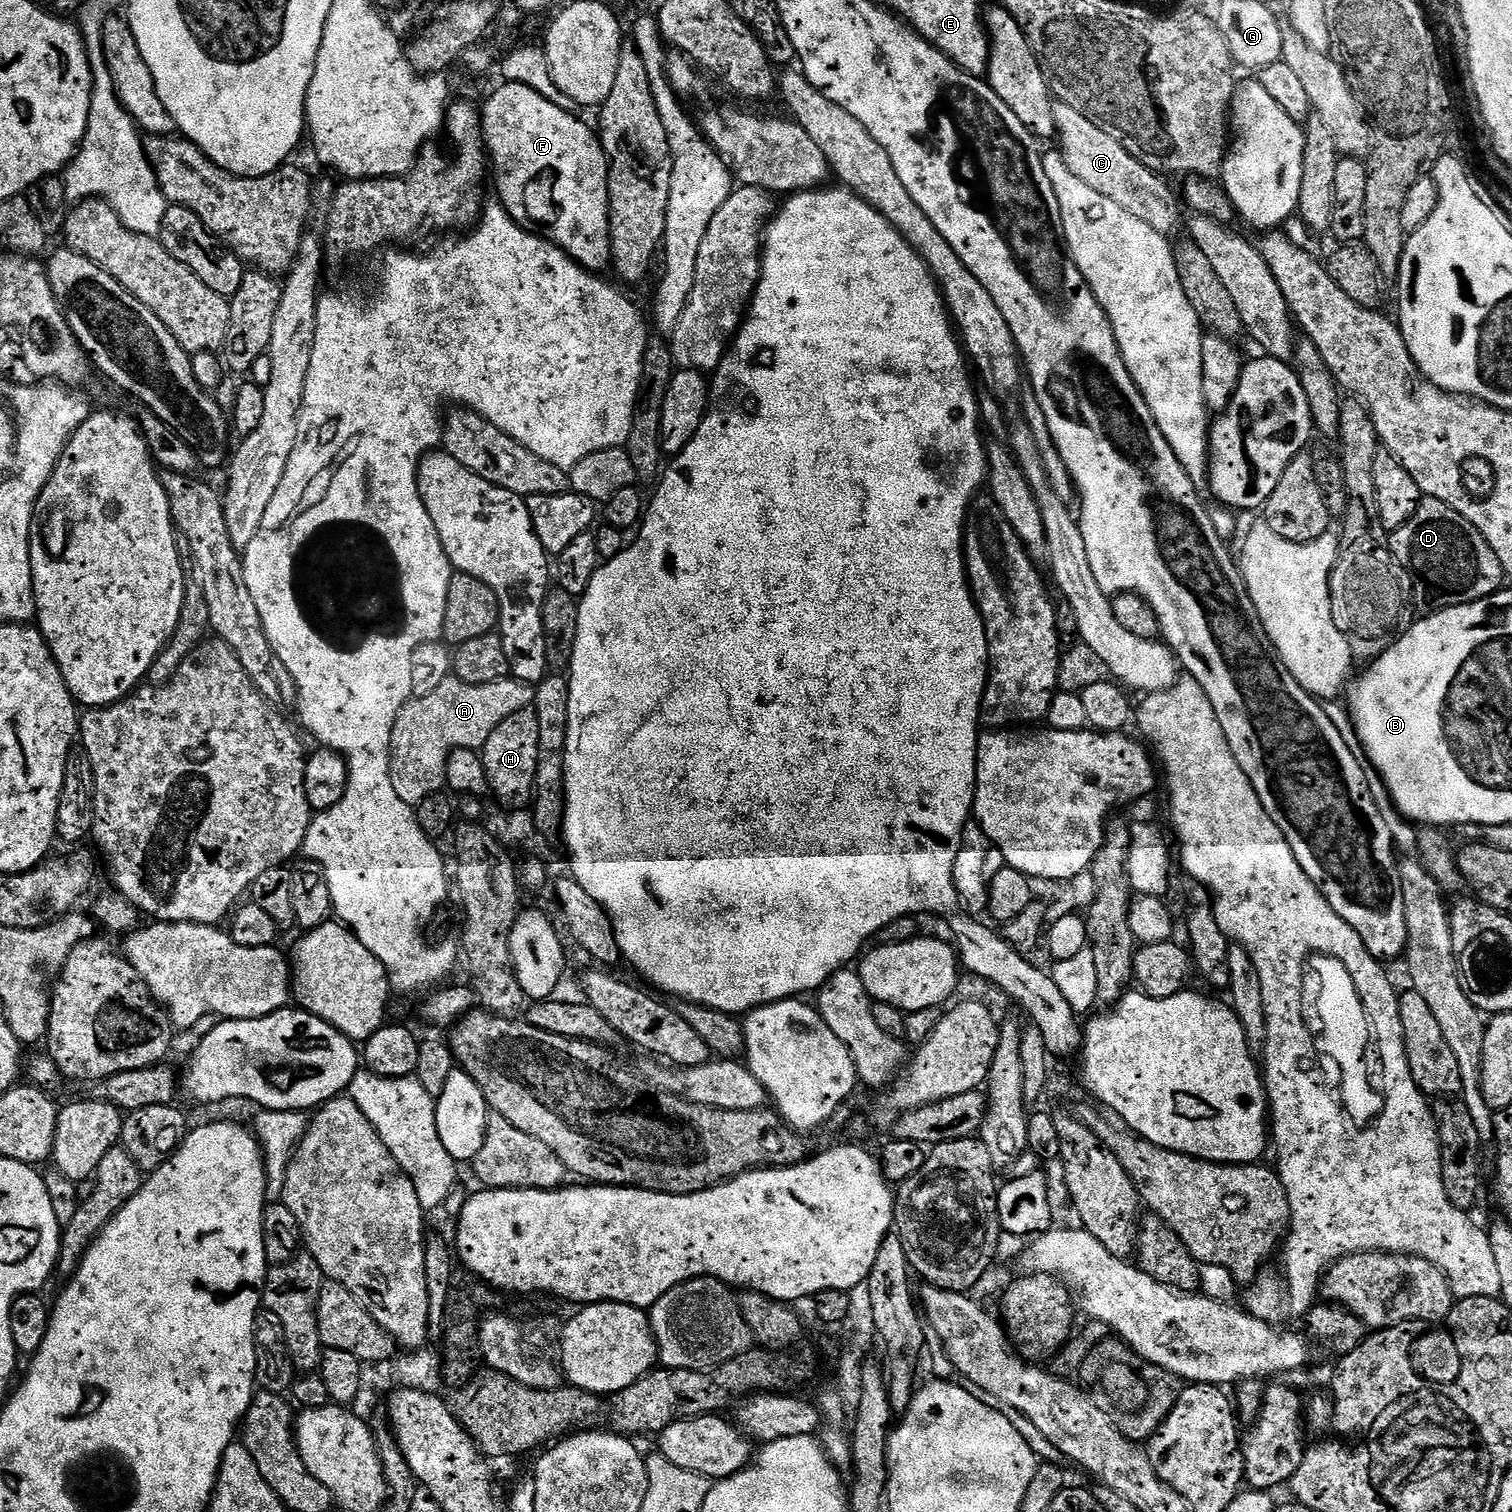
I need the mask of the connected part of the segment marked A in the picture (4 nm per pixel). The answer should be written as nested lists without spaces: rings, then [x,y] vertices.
[[[449,678],[442,686],[430,690],[430,694],[409,700],[394,722],[392,735],[392,781],[398,798],[415,806],[422,798],[441,791],[445,787],[446,762],[452,751],[455,748],[480,750],[510,714],[532,708],[534,697],[535,687],[520,680],[505,678],[486,682],[486,686],[474,686]]]

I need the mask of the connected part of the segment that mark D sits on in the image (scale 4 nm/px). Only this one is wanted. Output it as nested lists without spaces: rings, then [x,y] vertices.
[[[1424,498],[1420,508],[1396,532],[1391,533],[1390,547],[1394,558],[1412,579],[1415,603],[1424,610],[1439,610],[1469,604],[1501,591],[1505,583],[1504,567],[1498,562],[1494,550],[1478,534],[1478,530],[1458,510],[1446,502]]]

